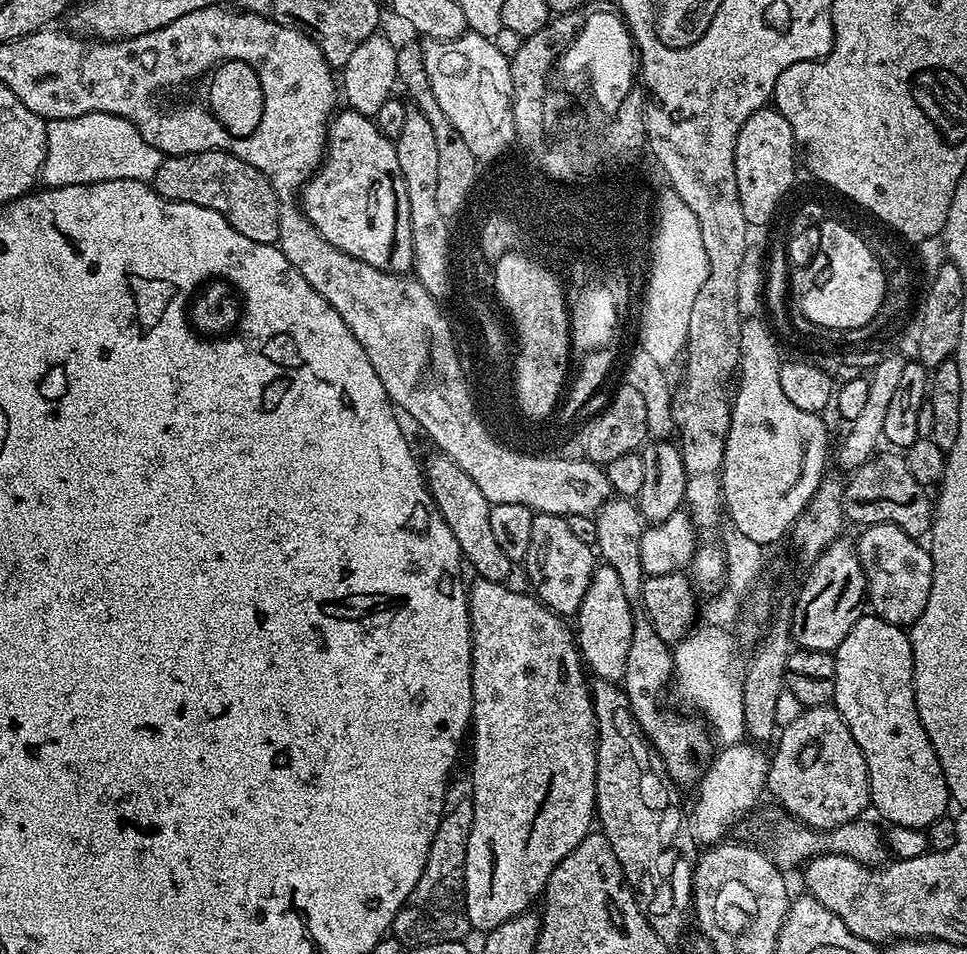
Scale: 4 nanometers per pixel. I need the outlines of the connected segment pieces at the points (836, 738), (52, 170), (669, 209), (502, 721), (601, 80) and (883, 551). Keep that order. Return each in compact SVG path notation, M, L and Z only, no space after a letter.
M823 704L817 708L804 708L801 713L801 716L794 717L785 728L783 725L775 741L776 753L771 753L768 765L767 791L770 796L772 792L773 798L788 811L785 813L789 817L799 820L808 828L827 830L861 819L865 815L864 807L867 809L870 804L868 767L858 742L854 742L854 734L850 734L835 706Z
M91 112L65 120L47 121L48 158L46 180L52 186L97 184L107 180L142 180L151 182L158 174L162 153L150 146L126 118L105 112Z
M665 190L660 201L654 204L654 228L656 233L650 236L650 259L646 264L646 287L644 292L644 305L640 308L640 342L638 348L646 351L665 370L671 369L671 364L681 359L688 342L690 330L690 309L694 306L694 298L698 290L702 290L700 272L708 274L708 259L706 246L702 246L702 230L698 230L698 218L694 218L694 210L678 198L678 194Z
M479 578L473 579L473 584L467 589L468 593L468 621L472 627L472 723L470 725L470 744L472 740L472 793L470 799L474 806L474 826L470 830L470 838L466 842L466 862L464 863L464 901L466 902L466 914L468 915L468 923L473 929L476 928L480 934L486 934L490 930L494 930L494 926L502 926L502 922L512 920L515 916L520 916L523 912L529 911L533 907L532 903L541 899L546 882L550 878L550 874L554 870L554 866L558 866L558 862L562 862L562 858L566 858L566 854L570 854L570 850L574 850L574 846L578 846L578 842L582 842L582 838L586 838L588 833L593 831L594 817L596 816L596 719L594 718L594 710L592 709L592 694L590 691L589 681L584 681L586 677L586 665L580 658L580 649L576 646L576 637L573 629L568 628L563 619L557 613L551 612L549 608L544 607L535 595L527 596L524 592L508 592L509 585L507 583L496 583L494 581L486 581Z
M591 6L579 8L577 11L580 13L579 28L572 33L572 39L569 39L552 57L544 76L554 72L556 66L562 62L566 72L578 72L582 66L590 64L596 80L596 96L604 104L604 108L612 110L618 106L622 96L631 94L634 90L632 75L637 75L638 72L638 56L634 51L633 38L619 11L611 12L608 8L591 8Z
M869 524L863 529L860 540L855 541L860 565L864 567L864 577L868 583L867 603L872 603L871 611L886 622L911 626L926 610L926 602L932 589L932 554L927 547L920 548L921 541L915 536L907 536L897 524Z

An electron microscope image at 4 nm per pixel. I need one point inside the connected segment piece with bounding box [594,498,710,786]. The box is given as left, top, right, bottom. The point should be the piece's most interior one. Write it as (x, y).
(677, 739)

